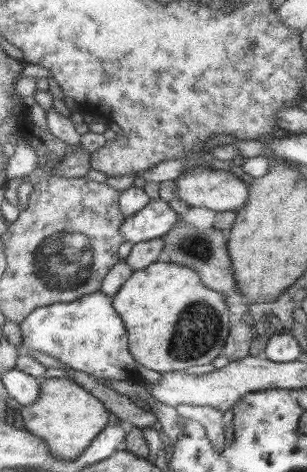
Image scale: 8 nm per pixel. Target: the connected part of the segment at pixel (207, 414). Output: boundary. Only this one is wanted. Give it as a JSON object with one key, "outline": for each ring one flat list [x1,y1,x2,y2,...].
{"outline":[[179,404,175,406,177,415,185,420,192,420,199,423,205,431,213,450,221,450,225,446,223,438,223,424,221,422,222,412,211,408,211,406,193,406,190,404]]}

